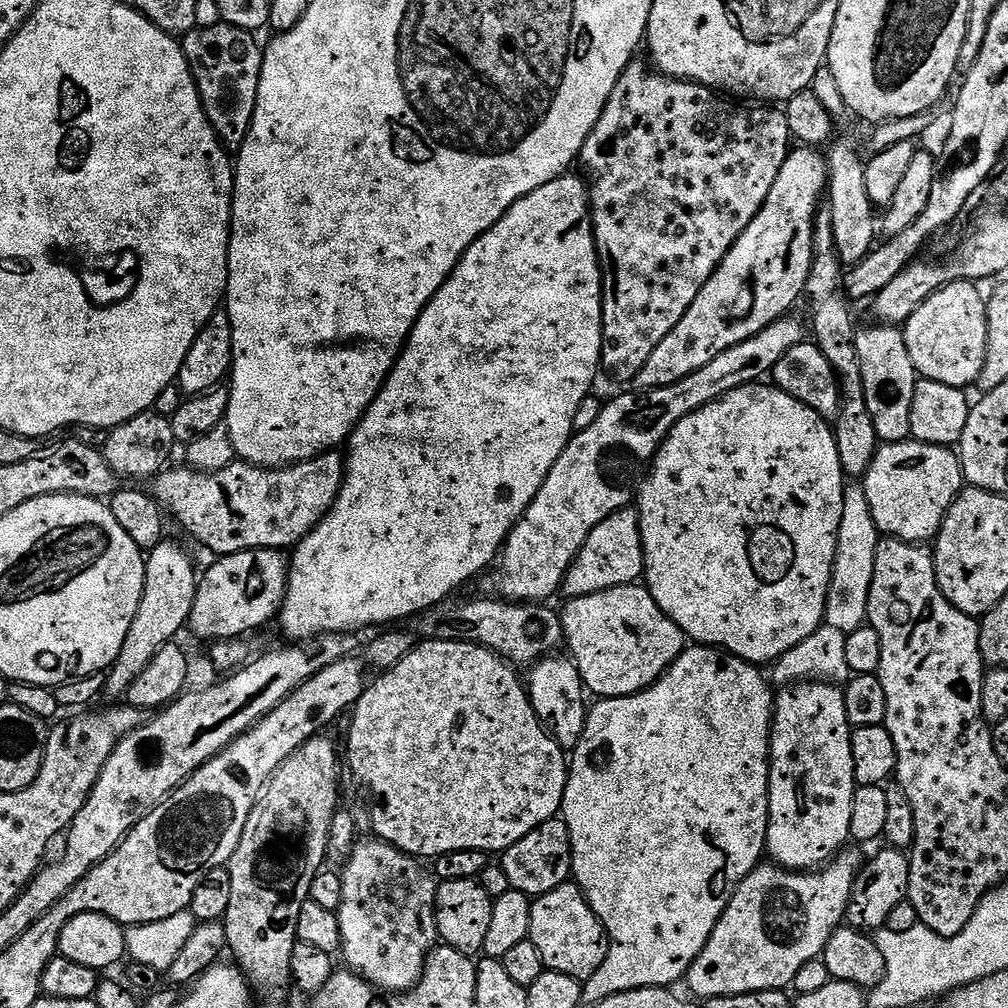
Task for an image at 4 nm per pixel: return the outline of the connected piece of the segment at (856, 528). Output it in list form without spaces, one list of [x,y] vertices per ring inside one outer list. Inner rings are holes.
[[[863,491],[847,497],[844,506],[844,527],[839,532],[839,546],[836,547],[835,565],[832,568],[831,586],[828,588],[828,605],[824,607],[824,618],[829,628],[837,628],[842,633],[856,632],[865,627],[869,619],[868,599],[872,590],[873,574],[875,574],[875,554],[882,533],[872,518],[872,507]]]

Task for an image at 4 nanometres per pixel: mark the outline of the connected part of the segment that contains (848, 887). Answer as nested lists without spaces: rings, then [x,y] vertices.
[[[848,850],[841,851],[826,870],[812,875],[785,871],[775,863],[761,862],[737,886],[706,948],[685,972],[684,984],[704,1000],[787,989],[787,984],[797,979],[807,963],[823,957],[831,935],[845,923],[844,911],[848,908],[859,868],[859,858],[851,856]]]

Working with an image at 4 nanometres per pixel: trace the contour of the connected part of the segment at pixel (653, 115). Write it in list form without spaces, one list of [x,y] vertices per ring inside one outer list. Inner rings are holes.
[[[633,62],[629,64],[628,68],[623,72],[620,76],[620,85],[616,88],[616,96],[618,98],[613,98],[609,100],[608,104],[604,107],[604,113],[602,114],[602,118],[596,124],[595,130],[592,131],[592,135],[588,137],[588,143],[586,145],[586,156],[589,156],[588,160],[588,168],[592,171],[592,184],[590,180],[590,208],[594,214],[594,222],[595,222],[595,234],[596,234],[596,251],[600,253],[600,267],[604,273],[604,343],[606,345],[604,354],[602,357],[602,364],[605,369],[608,368],[612,372],[617,372],[620,376],[632,376],[641,371],[647,360],[651,356],[651,352],[655,350],[655,347],[658,346],[660,342],[672,330],[674,330],[675,326],[678,324],[679,320],[683,318],[686,314],[687,310],[690,309],[691,303],[694,302],[695,298],[697,298],[699,291],[702,290],[703,284],[707,282],[708,279],[712,276],[712,273],[718,268],[719,264],[723,262],[723,258],[728,254],[728,251],[732,248],[735,241],[739,238],[740,235],[743,234],[744,231],[747,230],[747,227],[750,226],[752,221],[755,219],[757,215],[763,210],[763,204],[767,202],[767,196],[771,192],[771,188],[775,185],[775,180],[778,178],[778,174],[782,170],[782,166],[786,162],[786,158],[788,157],[788,153],[790,151],[790,135],[788,131],[787,118],[783,111],[778,110],[778,112],[771,112],[771,107],[768,106],[756,106],[753,112],[732,112],[729,116],[720,116],[717,120],[708,120],[704,125],[701,126],[697,132],[688,132],[683,136],[682,133],[676,132],[672,136],[672,144],[667,144],[664,139],[667,138],[668,132],[672,132],[676,128],[676,124],[680,124],[684,120],[683,112],[684,112],[684,100],[696,100],[700,96],[701,89],[697,87],[695,83],[685,82],[682,80],[675,79],[671,76],[665,76],[663,74],[657,74],[655,71],[648,72],[649,65],[647,63],[639,64],[639,62]],[[612,155],[616,156],[625,156],[626,159],[632,160],[636,155],[640,155],[637,160],[632,160],[628,165],[625,166],[624,169],[621,170],[620,173],[616,176],[616,160]]]

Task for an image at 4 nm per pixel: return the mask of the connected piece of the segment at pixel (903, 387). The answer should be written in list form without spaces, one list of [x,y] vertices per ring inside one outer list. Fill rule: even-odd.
[[[896,326],[860,328],[855,333],[854,347],[860,365],[860,378],[864,385],[865,404],[876,427],[877,437],[884,444],[897,444],[909,439],[910,410],[914,406],[914,390],[918,373],[908,357],[904,345],[904,332]]]

